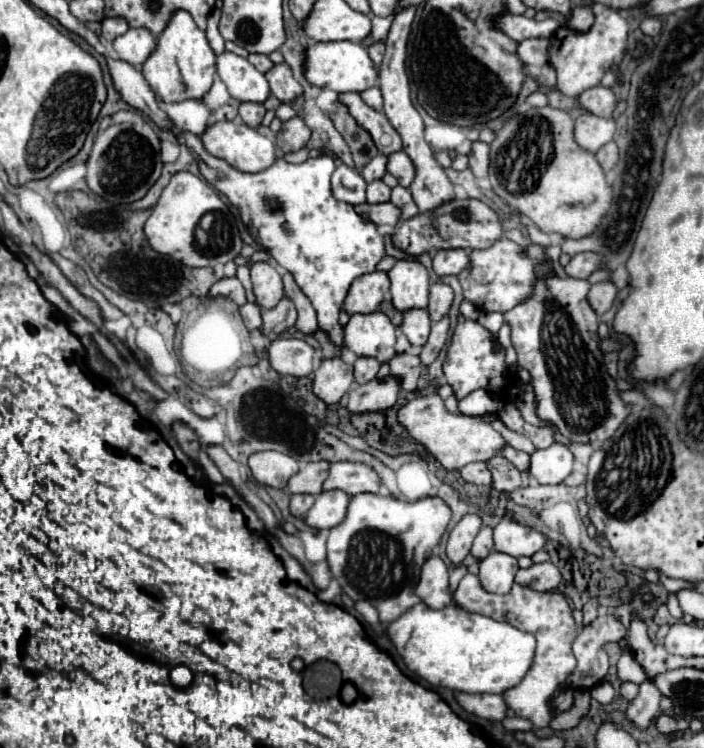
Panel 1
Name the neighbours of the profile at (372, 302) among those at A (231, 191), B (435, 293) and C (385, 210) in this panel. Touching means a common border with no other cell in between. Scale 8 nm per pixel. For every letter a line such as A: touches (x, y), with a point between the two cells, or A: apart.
A: touches (352, 283)
B: apart
C: apart

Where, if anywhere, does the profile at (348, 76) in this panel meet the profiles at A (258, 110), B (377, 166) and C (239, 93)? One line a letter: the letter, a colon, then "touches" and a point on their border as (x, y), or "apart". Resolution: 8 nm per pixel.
A: apart
B: apart
C: apart

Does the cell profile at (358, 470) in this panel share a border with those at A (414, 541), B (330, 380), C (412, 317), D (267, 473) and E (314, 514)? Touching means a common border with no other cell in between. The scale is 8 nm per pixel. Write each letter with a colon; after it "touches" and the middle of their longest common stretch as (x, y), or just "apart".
A: touches (363, 492)
B: apart
C: apart
D: apart
E: touches (338, 490)

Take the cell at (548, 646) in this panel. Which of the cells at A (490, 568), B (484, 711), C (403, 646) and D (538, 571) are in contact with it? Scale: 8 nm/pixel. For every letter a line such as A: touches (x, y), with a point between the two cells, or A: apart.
A: touches (491, 592)
B: touches (504, 700)
C: touches (512, 626)
D: touches (533, 588)

